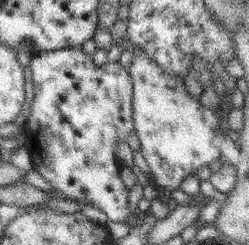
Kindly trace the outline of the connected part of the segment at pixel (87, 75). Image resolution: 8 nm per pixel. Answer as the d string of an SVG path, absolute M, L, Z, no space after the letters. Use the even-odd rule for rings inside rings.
M80 46L61 48L52 51L33 51L29 62L31 81L33 82L34 98L30 107L29 116L26 118L22 127L22 133L25 136L24 146L29 153L32 163L32 170L38 172L41 177L46 180L52 191L60 193L62 198L69 198L78 203L85 205L96 206L98 210L102 210L107 216L107 220L112 222L130 223L133 219L128 211L128 189L124 187L122 180L120 180L119 171L123 168L123 162L114 153L116 143L118 141L126 142L128 135L133 130L132 120L132 80L129 77L127 69L120 66L118 62L106 62L102 66L96 66L93 63L92 57L89 54L84 54Z

